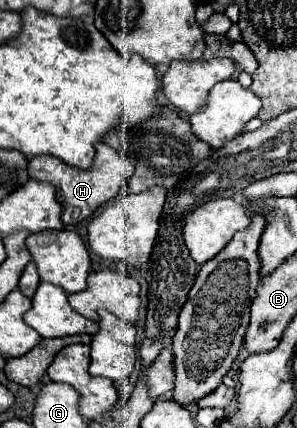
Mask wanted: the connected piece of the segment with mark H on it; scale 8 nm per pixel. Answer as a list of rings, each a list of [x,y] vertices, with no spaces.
[[[105,143],[97,145],[95,163],[87,171],[81,171],[77,167],[65,165],[59,159],[49,157],[49,155],[39,155],[39,157],[33,157],[29,161],[29,175],[31,175],[31,179],[47,181],[47,183],[55,185],[57,197],[59,197],[61,205],[65,207],[65,211],[63,211],[63,223],[65,225],[79,225],[79,223],[83,223],[85,219],[89,219],[95,213],[95,209],[99,209],[107,201],[115,199],[119,195],[121,187],[131,179],[133,171],[135,171],[133,163],[127,157],[119,155],[113,147],[109,147]]]

